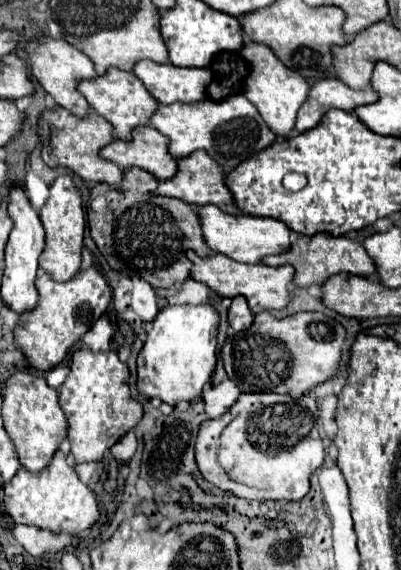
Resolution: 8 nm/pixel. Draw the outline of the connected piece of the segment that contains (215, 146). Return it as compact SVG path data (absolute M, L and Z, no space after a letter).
M230 96L220 102L200 100L194 104L178 102L170 106L158 106L158 110L152 114L150 126L156 128L160 134L168 136L168 150L172 152L172 156L182 158L202 148L226 172L234 170L242 160L268 148L276 140L276 134L268 128L268 124L264 124L256 106L250 104L244 96Z

